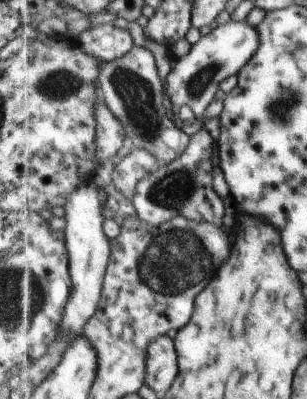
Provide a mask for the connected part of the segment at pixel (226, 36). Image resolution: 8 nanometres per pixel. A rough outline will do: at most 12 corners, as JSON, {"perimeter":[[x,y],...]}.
{"perimeter":[[248,21],[215,26],[166,79],[177,127],[192,137],[221,84],[262,46]]}

